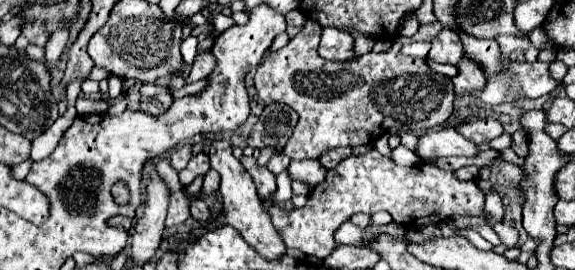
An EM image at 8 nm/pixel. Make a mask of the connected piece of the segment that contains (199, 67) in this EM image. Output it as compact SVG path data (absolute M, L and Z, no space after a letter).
M197 50L195 62L191 66L191 72L187 76L187 82L195 82L211 74L215 68L215 56L211 56L211 50Z

